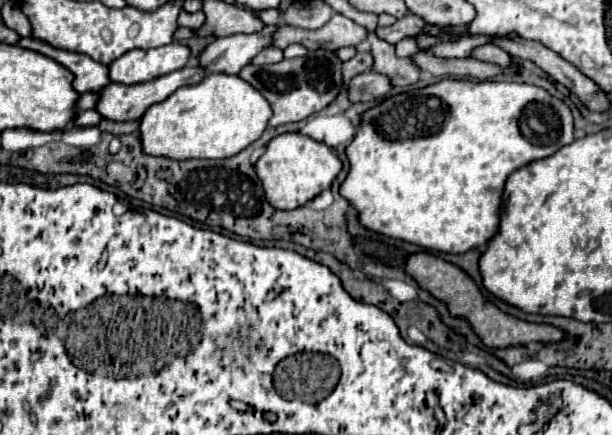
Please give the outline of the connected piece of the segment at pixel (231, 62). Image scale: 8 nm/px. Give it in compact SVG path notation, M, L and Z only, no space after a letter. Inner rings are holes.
M282 23L276 25L264 25L260 31L254 33L238 33L230 37L220 37L214 43L210 43L204 53L198 57L200 65L208 69L208 73L240 73L262 49L272 45L272 35L282 27Z

